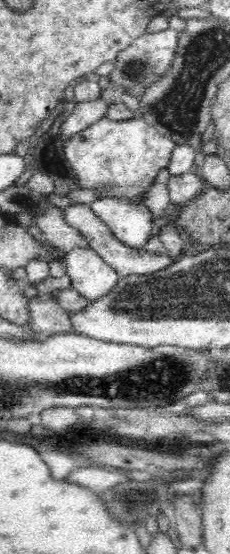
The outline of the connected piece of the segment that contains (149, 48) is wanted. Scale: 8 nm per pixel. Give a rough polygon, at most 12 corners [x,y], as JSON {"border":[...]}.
{"border":[[180,33],[139,36],[113,61],[109,85],[140,99],[175,63]]}

